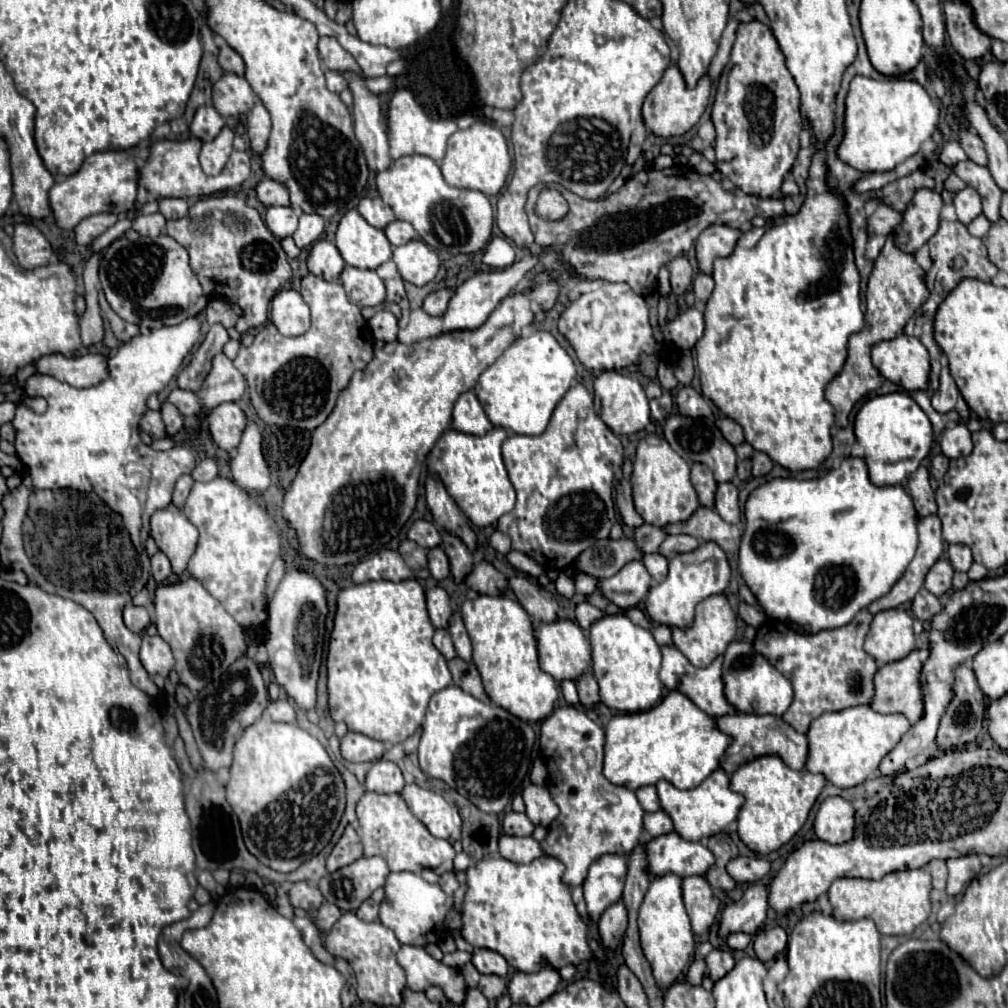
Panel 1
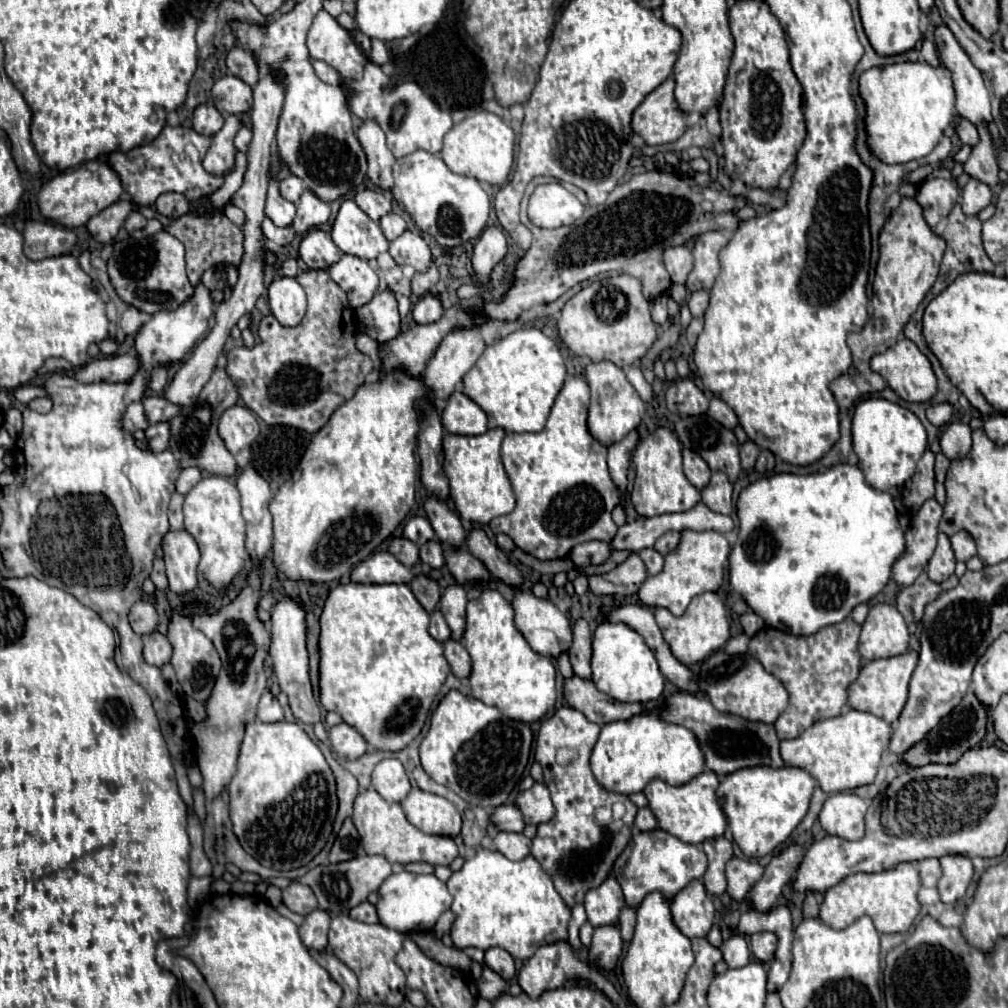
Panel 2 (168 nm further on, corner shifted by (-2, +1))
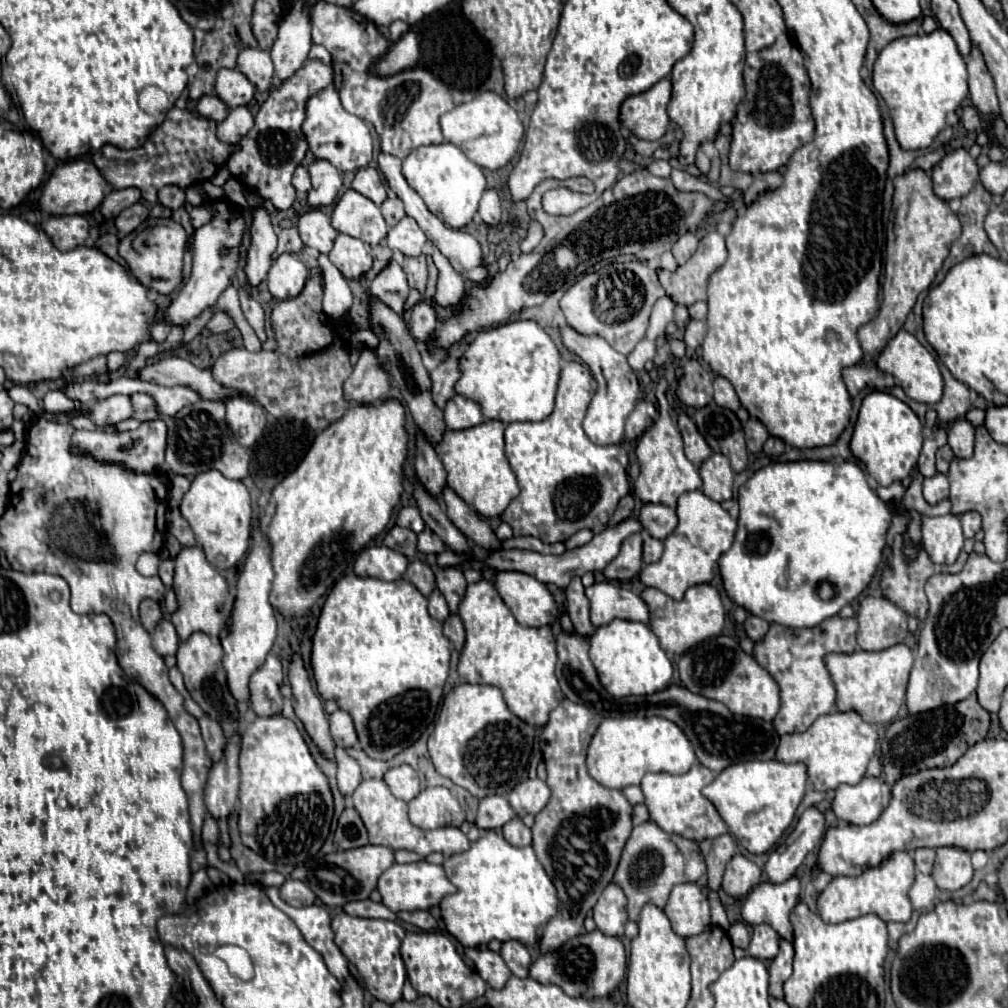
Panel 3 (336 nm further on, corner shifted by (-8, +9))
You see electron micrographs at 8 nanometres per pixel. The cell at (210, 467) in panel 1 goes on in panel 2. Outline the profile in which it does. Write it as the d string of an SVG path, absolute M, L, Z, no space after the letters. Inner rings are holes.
M193 466L193 468L185 468L185 470L181 472L179 480L177 480L177 490L179 490L181 494L187 494L187 492L189 492L201 478L203 478L201 468L197 468L197 466Z

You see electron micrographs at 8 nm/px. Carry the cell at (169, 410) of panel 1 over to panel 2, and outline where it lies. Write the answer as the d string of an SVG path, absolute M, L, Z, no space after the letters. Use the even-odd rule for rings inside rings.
M161 422L161 424L151 424L147 430L145 430L145 436L147 436L147 444L153 452L161 452L169 446L169 440L171 440L171 426L169 422Z

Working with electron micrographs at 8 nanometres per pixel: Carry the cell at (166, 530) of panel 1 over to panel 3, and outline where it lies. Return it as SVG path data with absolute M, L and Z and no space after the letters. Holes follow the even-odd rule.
M183 548L179 556L175 558L175 582L173 590L179 602L179 608L171 614L177 636L181 642L185 642L195 632L205 632L211 638L225 638L229 634L231 626L231 610L235 596L229 592L229 586L225 578L207 562L201 548Z

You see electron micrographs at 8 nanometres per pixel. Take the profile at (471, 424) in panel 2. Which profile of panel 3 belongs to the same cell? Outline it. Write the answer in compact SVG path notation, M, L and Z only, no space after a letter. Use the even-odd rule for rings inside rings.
M455 394L443 408L445 424L449 430L465 430L483 422L483 414L479 404Z

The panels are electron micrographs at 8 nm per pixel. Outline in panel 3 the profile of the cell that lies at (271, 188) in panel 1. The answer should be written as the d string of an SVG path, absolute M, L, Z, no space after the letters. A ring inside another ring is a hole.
M297 166L295 174L293 174L293 186L301 192L309 192L311 190L311 178L305 166Z

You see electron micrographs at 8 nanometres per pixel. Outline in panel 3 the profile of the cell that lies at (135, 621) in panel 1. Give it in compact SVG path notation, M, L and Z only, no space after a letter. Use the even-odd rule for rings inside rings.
M143 600L141 608L139 608L139 614L141 614L141 624L145 626L145 630L153 632L153 628L161 620L161 608L159 608L159 604L155 600Z

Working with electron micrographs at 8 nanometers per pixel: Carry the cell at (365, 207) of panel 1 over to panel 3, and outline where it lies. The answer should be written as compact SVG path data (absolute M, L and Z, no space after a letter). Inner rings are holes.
M371 166L359 168L355 172L355 178L353 178L351 186L359 194L365 194L367 198L371 198L377 206L381 206L381 202L387 198L387 190L385 190L381 172L377 168L371 168Z

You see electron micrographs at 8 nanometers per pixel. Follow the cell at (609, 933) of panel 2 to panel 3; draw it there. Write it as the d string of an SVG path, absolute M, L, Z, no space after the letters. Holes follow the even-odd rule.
M593 930L589 934L575 936L561 944L555 950L549 950L541 954L533 966L529 976L541 984L555 984L565 990L565 994L573 998L611 998L613 992L619 988L619 984L625 978L627 968L627 956L623 942L619 938L603 936L599 930Z

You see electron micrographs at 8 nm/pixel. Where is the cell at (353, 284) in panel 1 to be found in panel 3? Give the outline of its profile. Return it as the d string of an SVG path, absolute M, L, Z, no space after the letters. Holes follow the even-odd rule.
M337 234L333 250L329 252L329 260L341 270L345 278L359 278L373 264L367 244L347 234Z

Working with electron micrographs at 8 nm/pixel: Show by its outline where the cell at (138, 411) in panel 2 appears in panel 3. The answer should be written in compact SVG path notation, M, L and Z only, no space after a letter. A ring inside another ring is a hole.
M109 396L105 400L99 400L89 406L89 418L97 426L115 424L121 420L131 418L133 406L129 406L129 396Z

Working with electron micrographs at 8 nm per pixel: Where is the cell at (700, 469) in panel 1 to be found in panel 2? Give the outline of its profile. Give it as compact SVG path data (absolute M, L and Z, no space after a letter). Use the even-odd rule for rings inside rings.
M683 450L683 470L685 470L685 476L689 478L689 482L697 490L703 490L711 480L711 470L709 470L707 462L691 450Z

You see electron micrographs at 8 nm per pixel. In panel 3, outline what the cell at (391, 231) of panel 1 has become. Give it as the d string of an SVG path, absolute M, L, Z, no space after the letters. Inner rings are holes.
M393 194L381 204L381 212L383 212L383 218L385 218L387 226L395 226L405 216L403 202L397 196L393 196Z

